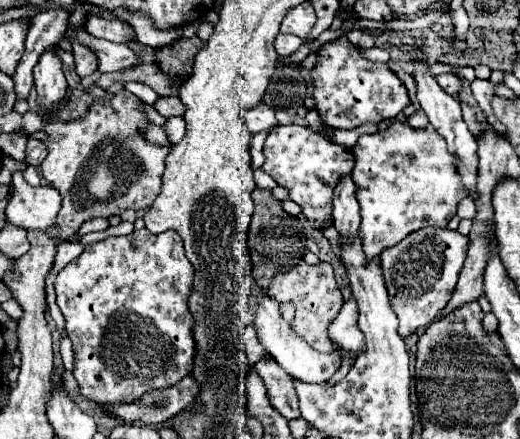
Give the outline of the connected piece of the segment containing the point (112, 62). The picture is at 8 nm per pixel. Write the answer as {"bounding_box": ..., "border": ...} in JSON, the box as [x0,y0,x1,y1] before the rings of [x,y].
{"bounding_box":[66,33,140,73],"border":[[[76,33],[76,35],[66,35],[66,39],[82,39],[88,47],[94,47],[94,51],[98,53],[100,59],[100,73],[110,73],[110,71],[122,71],[128,67],[134,67],[140,63],[140,57],[128,47],[128,45],[120,45],[120,43],[110,43],[106,39],[94,39],[88,33]]]}

